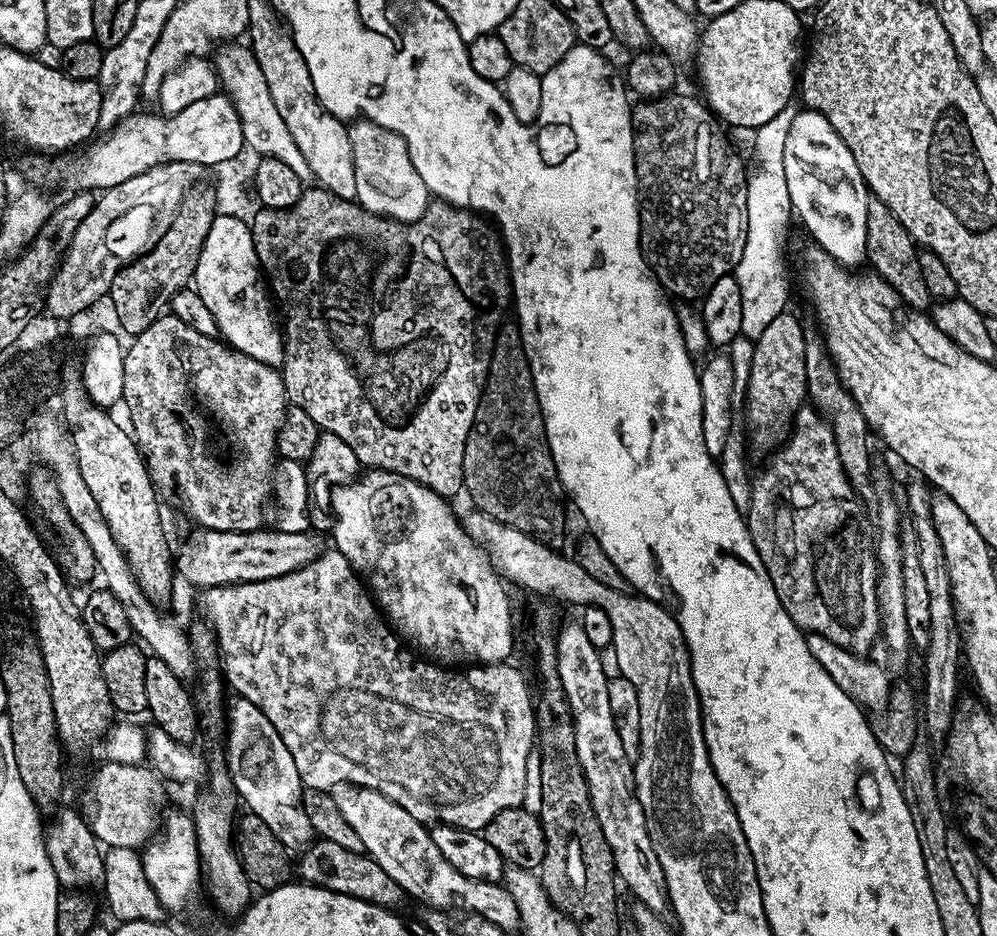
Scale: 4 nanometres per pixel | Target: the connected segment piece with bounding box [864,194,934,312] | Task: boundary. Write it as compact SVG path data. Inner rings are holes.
M875 194L865 197L867 202L867 236L865 259L870 262L871 268L877 275L890 282L900 296L900 300L907 306L916 311L927 311L928 306L934 302L933 296L929 294L926 284L922 279L919 269L917 245L908 234L905 227L907 225L903 219L893 211L884 200L877 198ZM876 208L880 211L880 216L884 220L876 220Z

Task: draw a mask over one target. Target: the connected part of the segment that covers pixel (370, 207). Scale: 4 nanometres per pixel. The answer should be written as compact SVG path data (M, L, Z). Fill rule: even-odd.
M367 122L353 123L347 129L347 134L350 164L356 167L355 199L367 212L375 212L378 216L387 216L404 223L419 219L428 206L430 193L408 157L403 138L396 132L387 132L377 124ZM380 171L384 171L384 176L376 173Z

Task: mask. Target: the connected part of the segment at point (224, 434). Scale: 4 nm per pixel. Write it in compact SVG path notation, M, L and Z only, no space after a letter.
M167 314L167 316L158 317L129 348L127 345L123 360L123 394L121 401L123 407L126 406L130 416L129 425L133 440L137 441L140 438L140 424L152 424L152 432L156 432L156 436L160 436L160 440L164 440L164 444L168 444L168 448L172 448L172 452L184 452L184 460L188 460L188 468L192 468L192 480L196 480L196 484L160 484L160 480L156 480L156 472L148 472L148 474L157 493L163 499L168 498L176 502L194 520L193 523L208 529L247 534L252 534L254 530L275 523L278 509L276 477L274 478L276 456L278 460L276 442L282 426L285 427L288 409L287 392L279 371L270 371L269 365L259 364L254 358L242 355L241 352L225 343L223 339L200 334L194 330L194 326L188 326L182 319L173 314Z

